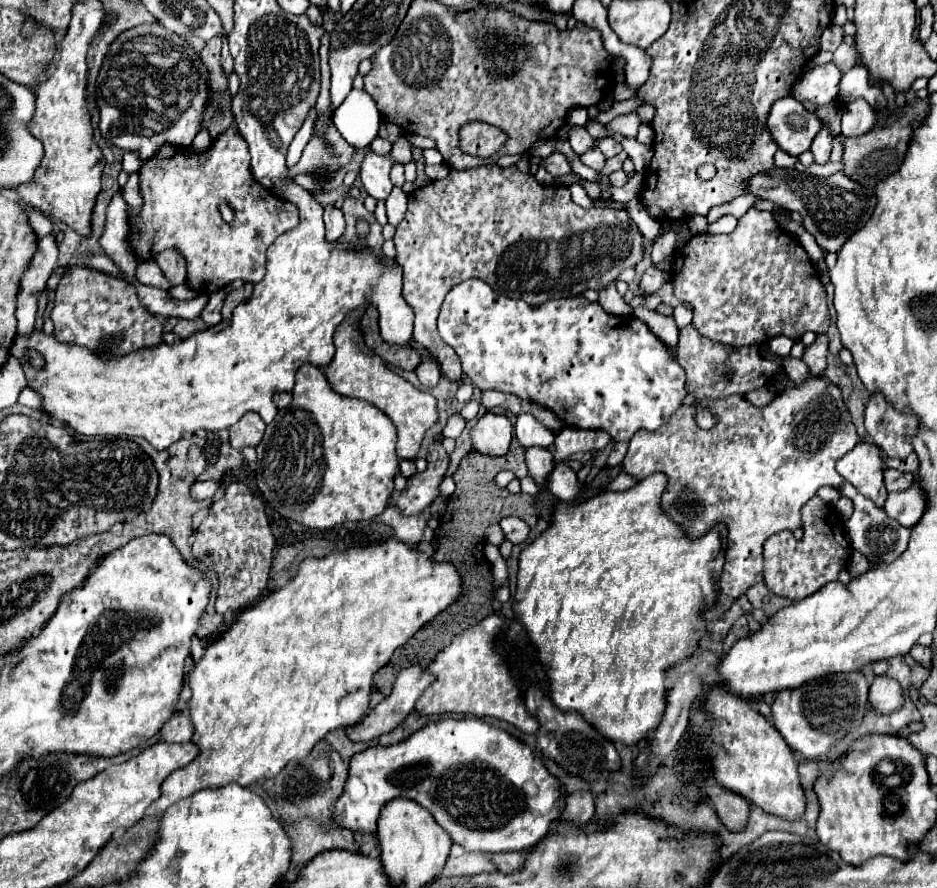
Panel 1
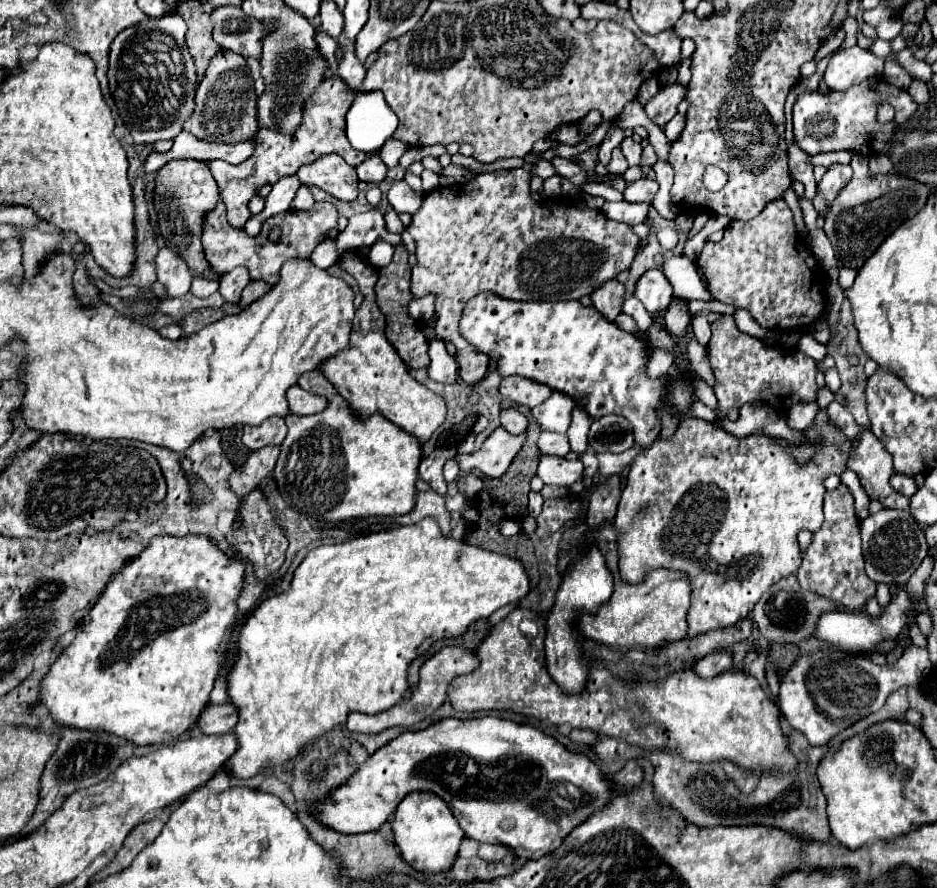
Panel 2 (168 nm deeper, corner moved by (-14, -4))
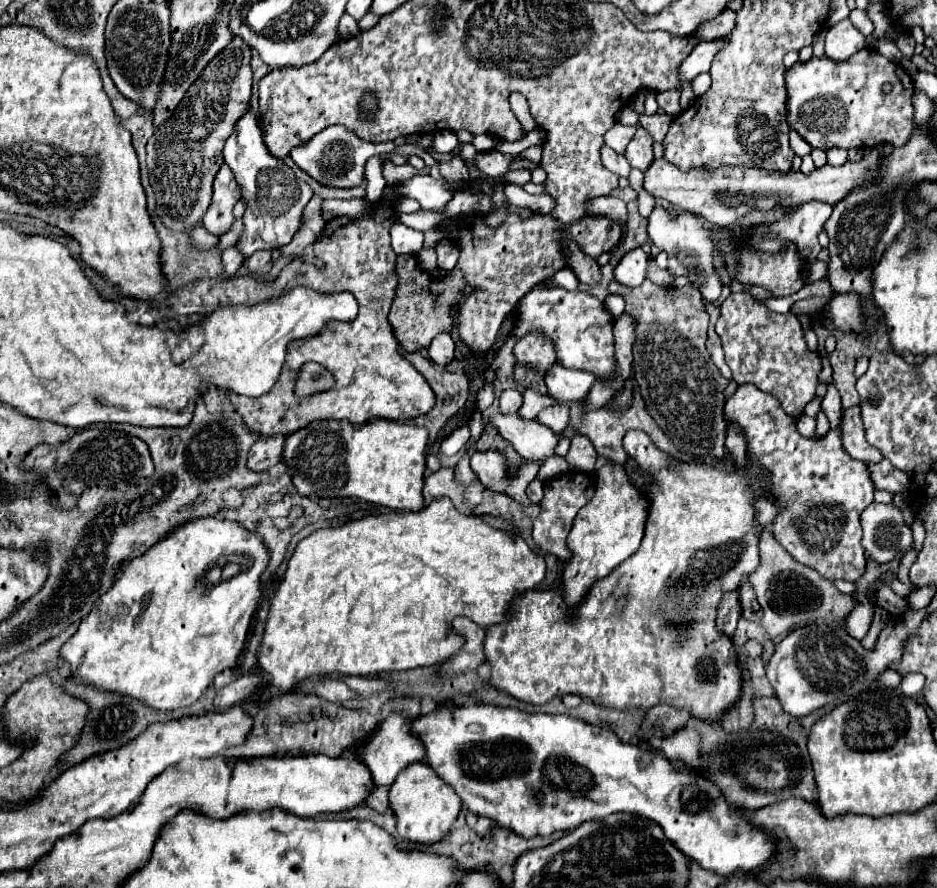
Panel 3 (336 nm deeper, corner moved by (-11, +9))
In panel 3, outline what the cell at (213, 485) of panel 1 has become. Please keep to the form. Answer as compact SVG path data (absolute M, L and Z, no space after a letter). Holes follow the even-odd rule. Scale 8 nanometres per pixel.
M285 434L261 436L249 452L247 466L255 472L267 470L283 460L283 448L285 448Z

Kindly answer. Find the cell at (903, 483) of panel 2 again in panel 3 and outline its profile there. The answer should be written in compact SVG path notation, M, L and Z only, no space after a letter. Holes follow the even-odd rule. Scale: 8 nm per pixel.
M883 458L876 464L869 464L868 468L871 470L871 478L873 478L877 490L885 488L885 490L897 494L897 492L905 492L909 488L911 478L905 472L895 470L895 466L891 466L891 462L887 462L887 458Z

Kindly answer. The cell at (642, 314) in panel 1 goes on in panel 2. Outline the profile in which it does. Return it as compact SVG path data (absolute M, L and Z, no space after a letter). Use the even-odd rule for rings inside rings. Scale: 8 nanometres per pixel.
M652 269L640 277L634 297L640 299L646 311L654 317L656 313L662 313L668 309L674 295L672 295L672 285L666 279L666 275L660 269Z

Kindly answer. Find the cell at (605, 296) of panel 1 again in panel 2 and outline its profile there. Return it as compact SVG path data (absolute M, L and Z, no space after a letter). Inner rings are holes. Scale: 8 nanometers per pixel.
M612 279L610 283L604 283L602 287L598 287L598 291L594 291L592 303L606 319L614 321L622 313L624 291L626 291L624 285L620 281Z

